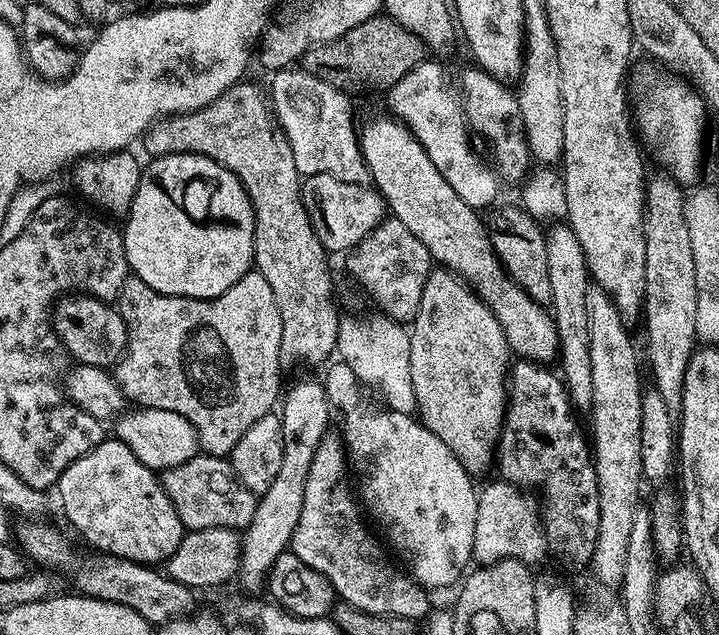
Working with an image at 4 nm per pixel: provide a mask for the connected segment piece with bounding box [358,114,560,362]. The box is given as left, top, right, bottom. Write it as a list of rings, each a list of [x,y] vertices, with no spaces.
[[[385,114],[365,124],[363,121],[358,139],[371,183],[383,196],[387,211],[426,246],[437,265],[455,272],[479,293],[494,318],[498,318],[513,353],[526,360],[555,361],[560,354],[560,334],[553,313],[545,305],[534,302],[527,290],[508,275],[492,249],[485,221],[480,221],[481,213],[458,198],[454,186],[442,178],[418,138],[414,138],[402,121]]]

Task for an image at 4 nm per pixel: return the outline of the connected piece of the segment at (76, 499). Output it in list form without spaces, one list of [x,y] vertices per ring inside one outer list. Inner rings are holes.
[[[106,438],[90,454],[66,466],[59,492],[65,518],[86,543],[96,547],[97,553],[158,566],[178,550],[184,537],[186,529],[166,494],[161,477],[142,466],[134,450],[121,440]]]

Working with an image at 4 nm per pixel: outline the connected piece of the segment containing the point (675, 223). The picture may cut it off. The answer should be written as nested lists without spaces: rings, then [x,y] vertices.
[[[660,170],[657,176],[649,175],[646,180],[644,190],[644,233],[646,234],[646,286],[644,287],[644,306],[642,309],[642,321],[644,320],[644,332],[648,335],[648,360],[646,356],[646,366],[656,375],[656,384],[654,390],[658,394],[662,394],[662,402],[668,404],[669,409],[679,409],[682,402],[682,382],[686,374],[686,366],[692,353],[698,347],[696,339],[696,319],[698,318],[698,290],[696,289],[696,271],[694,270],[694,246],[690,246],[690,230],[686,226],[686,218],[684,217],[684,202],[686,199],[685,189],[676,179],[667,171]]]

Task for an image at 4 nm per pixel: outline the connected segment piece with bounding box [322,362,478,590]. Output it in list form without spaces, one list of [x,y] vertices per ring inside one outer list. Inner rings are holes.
[[[342,362],[335,363],[327,365],[328,373],[322,376],[322,383],[328,395],[329,405],[335,411],[336,408],[340,411],[340,420],[344,423],[342,439],[346,456],[355,479],[356,476],[360,479],[358,496],[367,515],[372,515],[380,523],[380,528],[388,535],[389,542],[400,551],[401,558],[409,564],[407,567],[416,583],[424,585],[428,590],[444,588],[452,583],[455,585],[465,575],[472,560],[474,518],[478,514],[478,488],[477,485],[472,485],[473,477],[462,466],[462,462],[458,462],[450,446],[446,446],[446,442],[438,438],[438,434],[434,434],[425,424],[420,423],[415,415],[407,416],[367,400],[364,397],[365,385],[361,384],[354,370],[350,370],[350,366]]]

